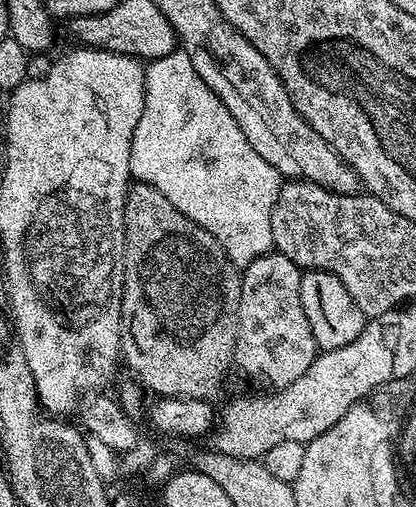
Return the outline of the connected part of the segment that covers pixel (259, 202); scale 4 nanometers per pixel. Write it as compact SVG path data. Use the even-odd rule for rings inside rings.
M175 48L174 51L163 58L153 59L145 67L145 71L144 110L140 112L140 120L132 132L132 148L130 149L131 179L156 188L156 192L164 195L175 208L180 208L180 212L184 212L184 216L188 216L188 220L192 220L196 224L200 224L200 228L212 232L212 236L216 236L220 248L224 248L228 260L232 260L234 266L244 268L248 264L252 264L252 260L271 253L274 250L274 241L272 240L272 208L276 204L276 196L280 192L284 181L282 175L279 174L276 168L272 168L272 164L268 164L268 160L264 160L264 156L256 153L256 148L252 144L248 144L248 140L244 136L244 132L240 132L232 112L228 112L228 108L224 108L224 104L210 91L208 84L204 84L204 80L200 80L196 68L192 68L192 60L188 60L188 56L181 48Z

